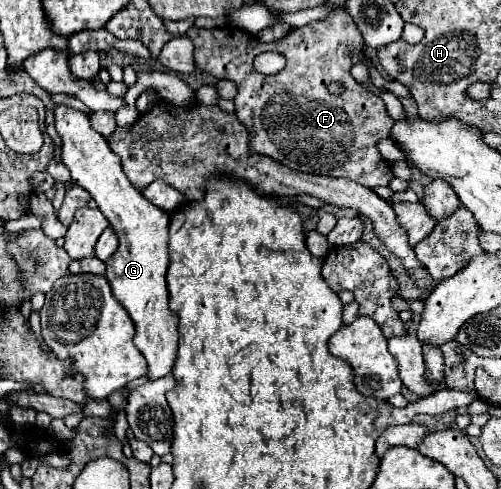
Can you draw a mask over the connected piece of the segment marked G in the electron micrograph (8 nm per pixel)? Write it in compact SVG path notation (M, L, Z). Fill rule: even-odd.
M58 105L54 115L56 131L62 137L62 161L70 169L72 183L90 193L118 235L120 245L106 261L106 279L114 297L134 321L134 345L148 361L148 377L160 379L172 371L178 345L178 319L168 309L166 289L170 215L146 201L146 197L142 197L142 193L132 187L122 171L120 157L108 147L106 139L90 127L86 113Z

